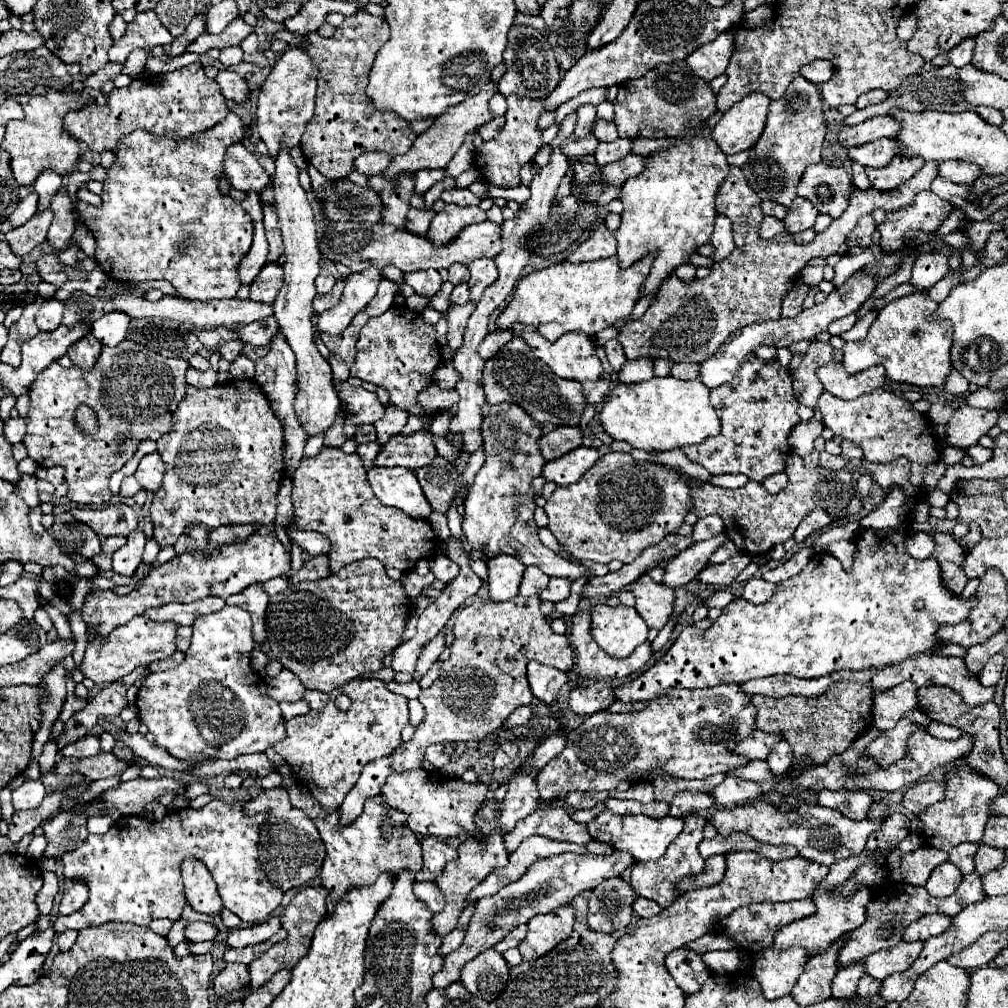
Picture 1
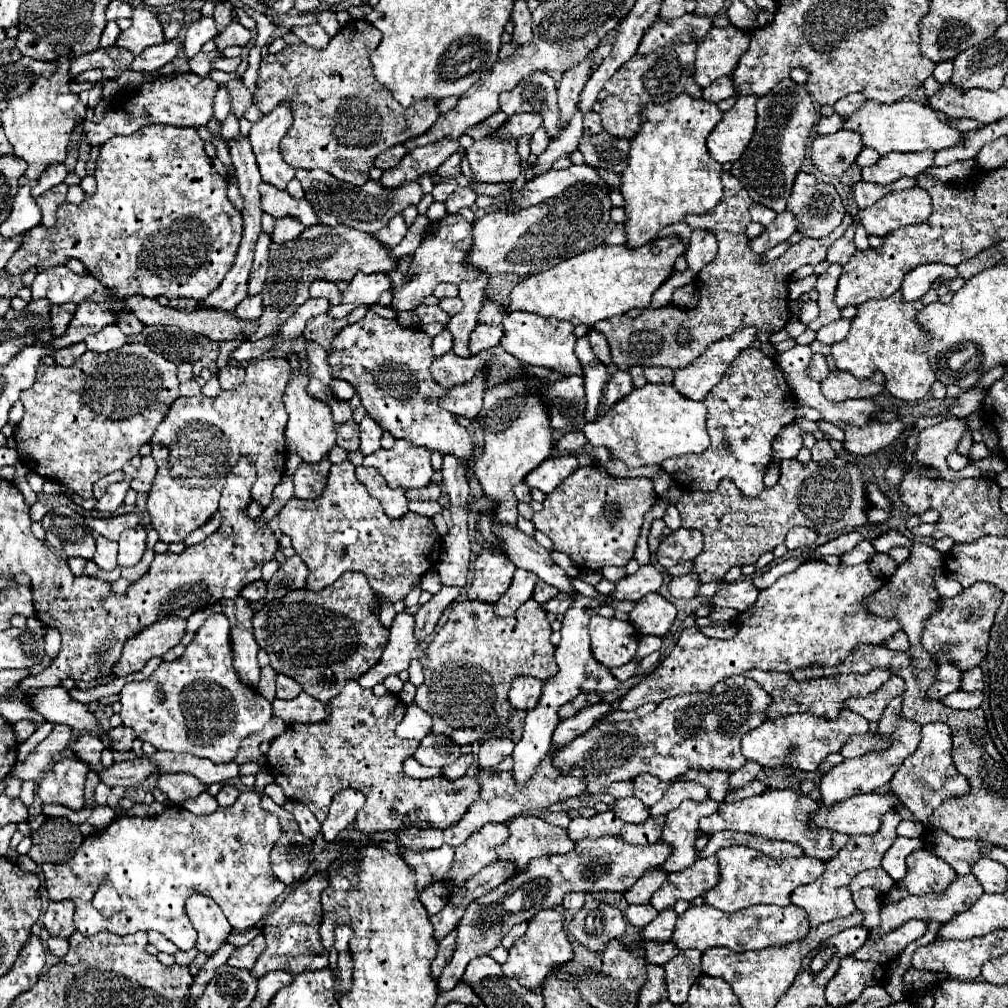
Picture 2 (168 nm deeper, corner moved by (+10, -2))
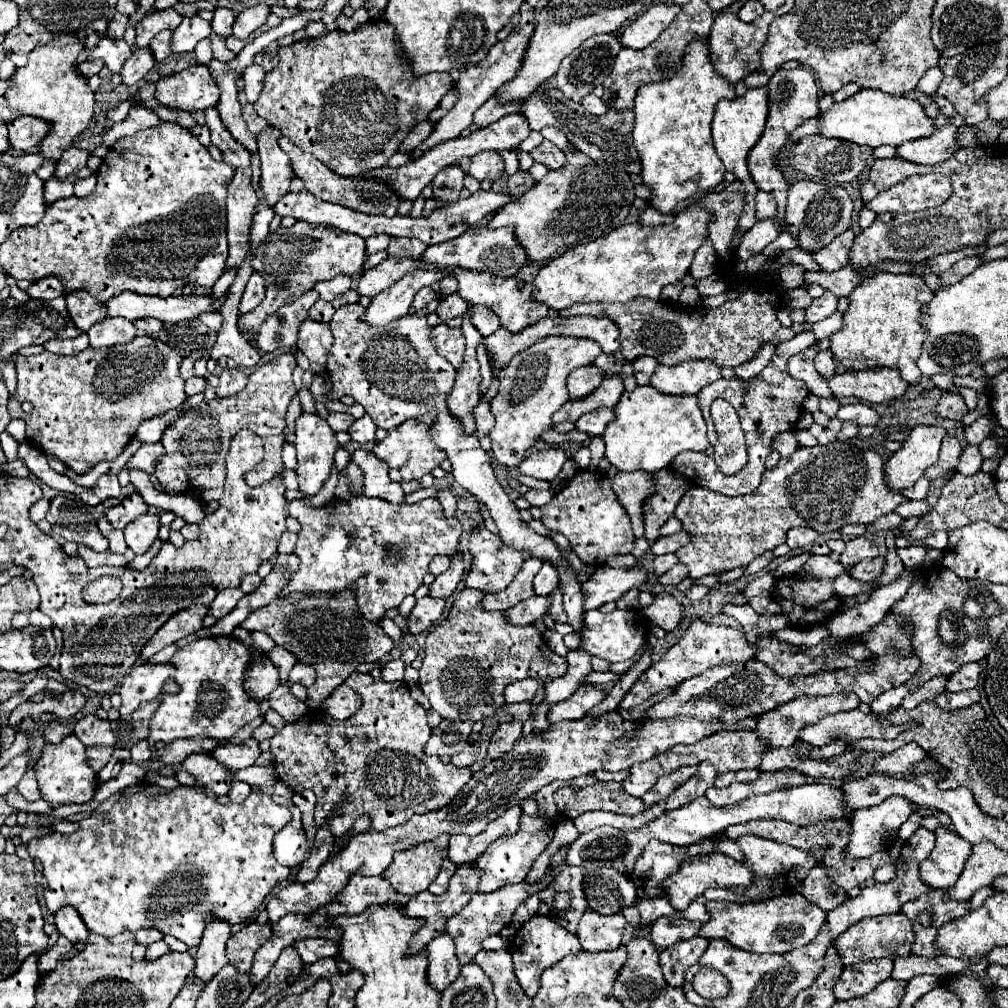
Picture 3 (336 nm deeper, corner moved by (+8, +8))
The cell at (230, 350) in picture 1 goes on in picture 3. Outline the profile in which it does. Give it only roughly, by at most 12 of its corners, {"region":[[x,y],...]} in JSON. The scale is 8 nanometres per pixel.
{"region":[[312,289],[262,323],[256,347],[290,349],[318,297]]}

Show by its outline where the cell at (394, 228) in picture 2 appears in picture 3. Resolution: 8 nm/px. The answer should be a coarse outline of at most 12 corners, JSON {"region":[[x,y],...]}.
{"region":[[388,235],[366,239],[366,255],[386,249]]}

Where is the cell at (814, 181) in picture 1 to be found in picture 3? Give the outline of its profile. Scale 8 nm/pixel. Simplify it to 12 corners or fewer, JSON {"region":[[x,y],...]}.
{"region":[[826,181],[788,189],[786,231],[802,251],[850,227],[852,199]]}

